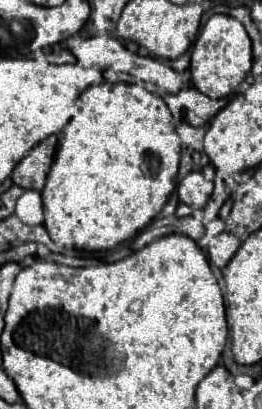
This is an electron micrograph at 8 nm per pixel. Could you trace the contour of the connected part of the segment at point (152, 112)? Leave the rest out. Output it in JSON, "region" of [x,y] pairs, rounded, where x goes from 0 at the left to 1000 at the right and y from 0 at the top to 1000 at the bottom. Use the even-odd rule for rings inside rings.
{"region":[[[393,198],[393,203],[370,203],[370,208],[340,208],[294,242],[286,281],[263,291],[248,315],[225,325],[218,384],[202,394],[195,418],[187,418],[187,438],[179,438],[172,462],[164,462],[172,555],[195,575],[195,584],[225,599],[248,599],[248,604],[309,604],[309,609],[355,609],[363,614],[363,609],[416,609],[416,604],[439,604],[469,589],[511,582],[527,565],[557,555],[553,550],[630,501],[637,477],[668,457],[668,433],[683,423],[683,389],[691,389],[691,340],[683,340],[676,315],[668,315],[668,286],[660,286],[653,267],[637,262],[637,252],[615,232],[592,232],[592,227],[561,222],[553,213],[531,213],[523,203],[401,203]]]}

